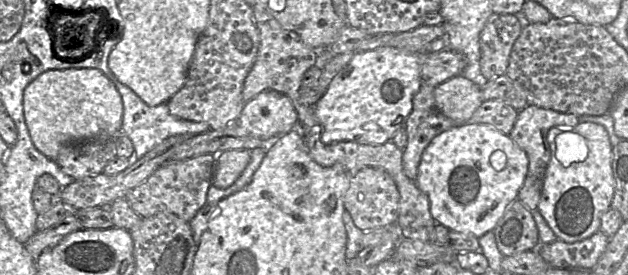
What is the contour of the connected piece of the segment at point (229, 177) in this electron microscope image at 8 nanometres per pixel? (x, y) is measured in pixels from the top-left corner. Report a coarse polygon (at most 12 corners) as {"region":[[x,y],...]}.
{"region":[[251,150],[221,152],[212,185],[225,189],[241,176]]}

